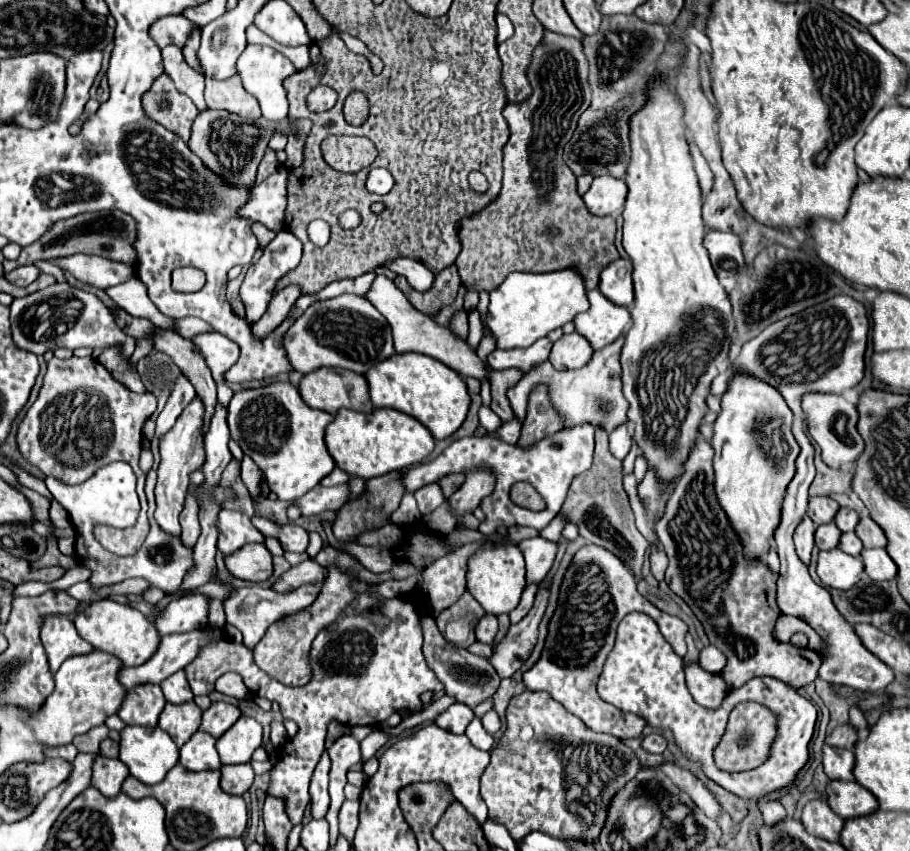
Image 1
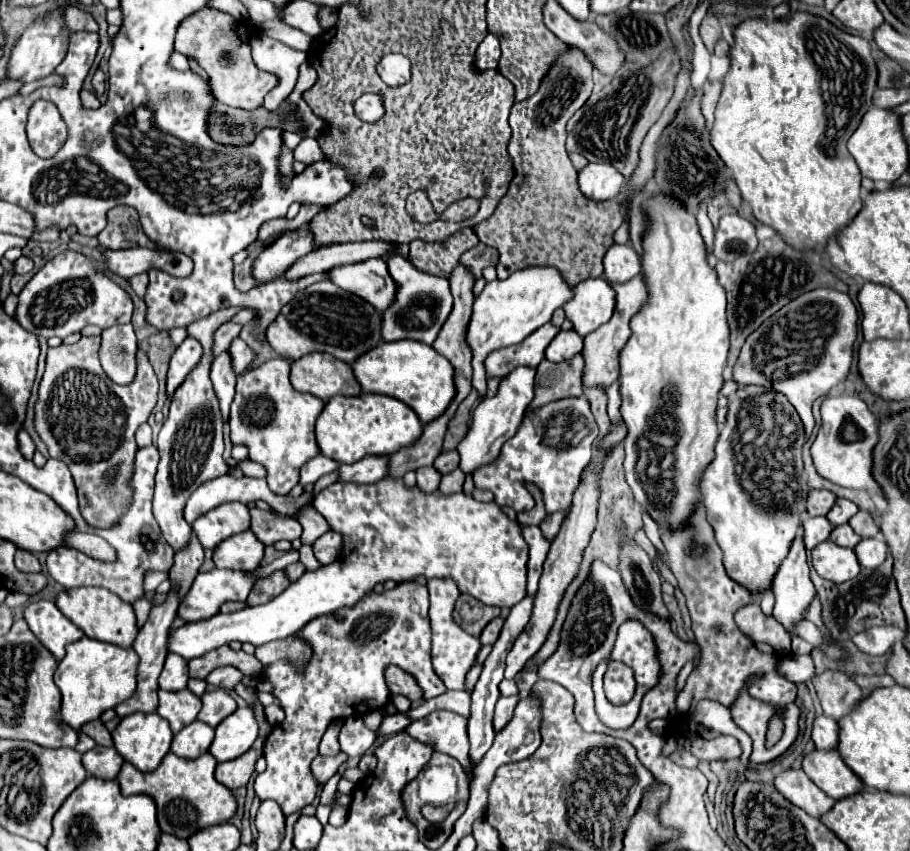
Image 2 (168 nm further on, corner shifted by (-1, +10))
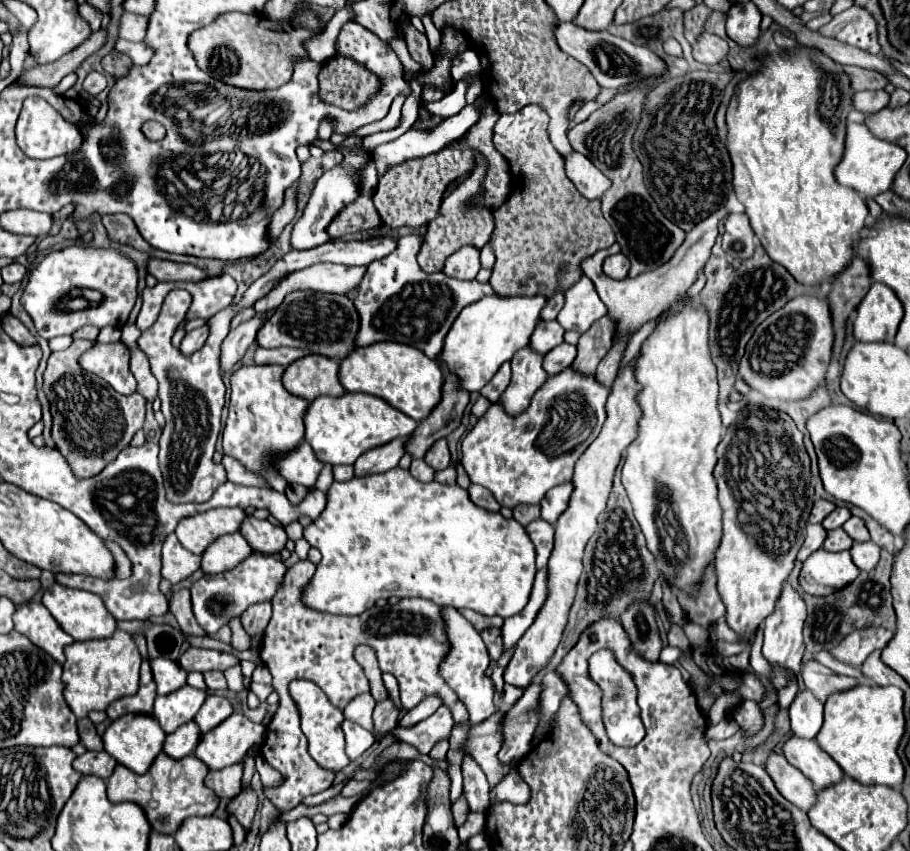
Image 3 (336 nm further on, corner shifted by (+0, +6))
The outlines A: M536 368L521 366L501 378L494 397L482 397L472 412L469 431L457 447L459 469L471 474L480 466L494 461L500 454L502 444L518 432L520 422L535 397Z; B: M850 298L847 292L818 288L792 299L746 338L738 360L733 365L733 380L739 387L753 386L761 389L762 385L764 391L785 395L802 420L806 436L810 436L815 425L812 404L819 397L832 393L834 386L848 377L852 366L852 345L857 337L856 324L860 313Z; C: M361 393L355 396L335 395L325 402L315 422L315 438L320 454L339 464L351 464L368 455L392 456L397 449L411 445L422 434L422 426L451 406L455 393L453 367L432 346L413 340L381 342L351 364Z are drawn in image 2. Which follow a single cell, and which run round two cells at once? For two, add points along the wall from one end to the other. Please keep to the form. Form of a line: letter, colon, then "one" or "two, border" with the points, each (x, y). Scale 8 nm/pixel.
A: one
B: one
C: two, border (361, 392), (381, 393), (398, 398), (423, 423)

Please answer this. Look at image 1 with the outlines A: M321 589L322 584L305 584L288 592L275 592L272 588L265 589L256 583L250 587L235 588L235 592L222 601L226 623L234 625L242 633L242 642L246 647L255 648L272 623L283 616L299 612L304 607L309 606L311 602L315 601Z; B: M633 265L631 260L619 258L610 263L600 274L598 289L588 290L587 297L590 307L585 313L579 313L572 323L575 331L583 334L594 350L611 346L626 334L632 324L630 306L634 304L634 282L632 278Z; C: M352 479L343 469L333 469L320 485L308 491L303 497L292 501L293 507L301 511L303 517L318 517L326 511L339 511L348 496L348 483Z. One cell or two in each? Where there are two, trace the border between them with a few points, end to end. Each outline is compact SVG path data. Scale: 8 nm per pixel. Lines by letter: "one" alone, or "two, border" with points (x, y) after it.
A: one
B: two, border (597, 290), (611, 302), (629, 308)
C: two, border (347, 484), (344, 483), (330, 487), (320, 485)

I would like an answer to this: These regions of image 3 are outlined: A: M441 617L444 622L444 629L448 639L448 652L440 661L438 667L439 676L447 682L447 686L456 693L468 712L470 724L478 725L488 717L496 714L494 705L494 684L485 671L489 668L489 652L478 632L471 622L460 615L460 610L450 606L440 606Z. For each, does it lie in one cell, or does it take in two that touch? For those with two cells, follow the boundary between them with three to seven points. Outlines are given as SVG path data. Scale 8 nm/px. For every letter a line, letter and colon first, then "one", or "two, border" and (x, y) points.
A: one

